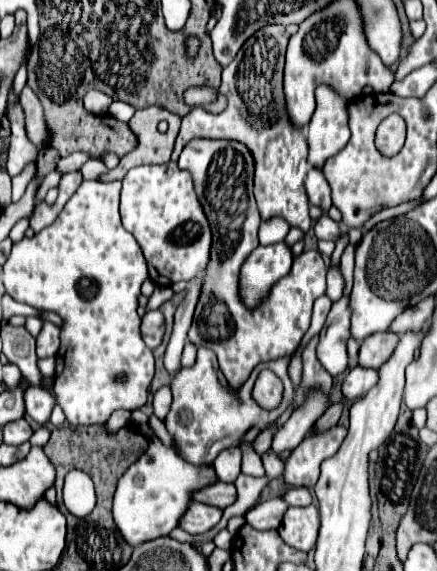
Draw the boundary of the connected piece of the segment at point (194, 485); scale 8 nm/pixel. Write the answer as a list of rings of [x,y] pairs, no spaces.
[[[151,438],[147,452],[135,464],[131,464],[117,484],[117,494],[113,500],[115,526],[131,546],[167,536],[173,528],[177,528],[179,516],[183,516],[191,504],[191,494],[213,484],[215,480],[217,476],[211,466],[187,464],[177,452],[163,446],[159,438]]]

